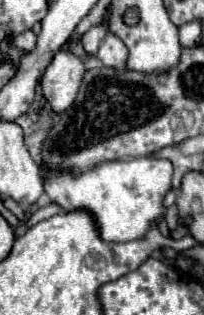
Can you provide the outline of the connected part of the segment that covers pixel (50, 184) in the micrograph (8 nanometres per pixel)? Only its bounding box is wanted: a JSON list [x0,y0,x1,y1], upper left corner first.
[43,156,173,242]

